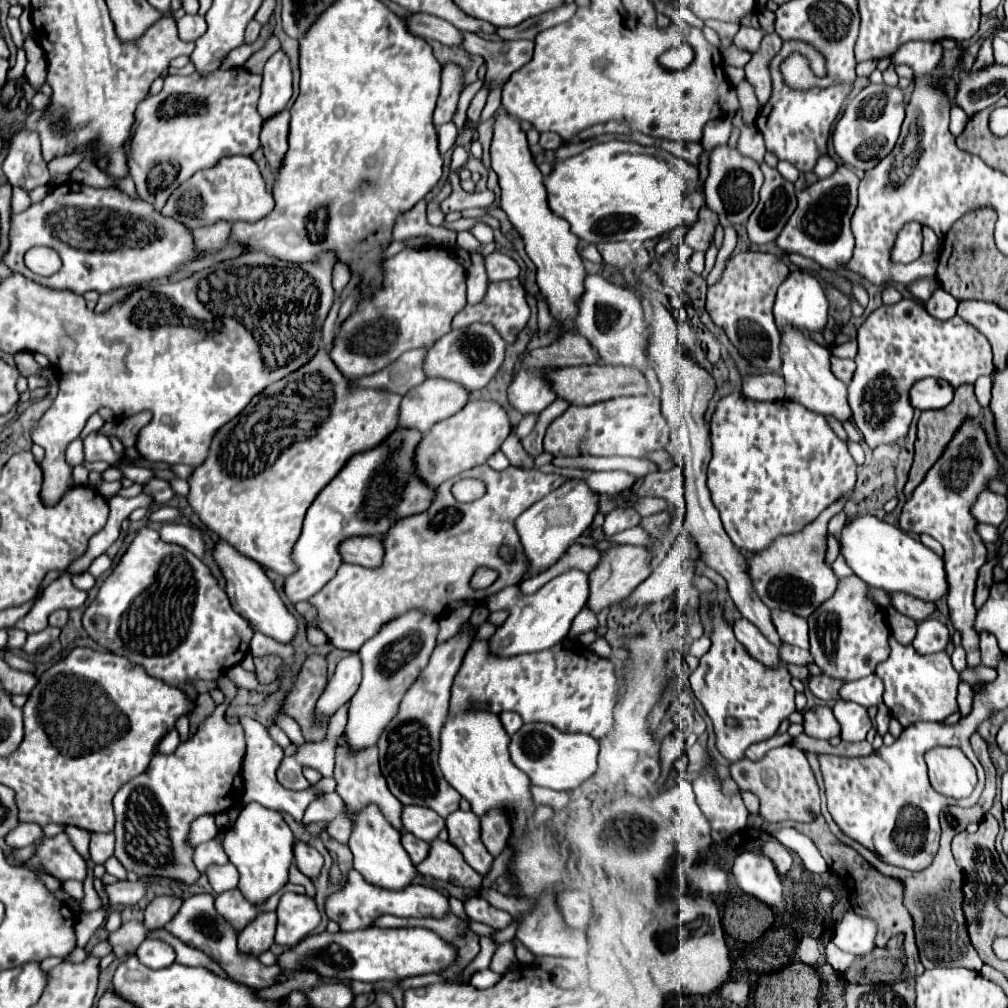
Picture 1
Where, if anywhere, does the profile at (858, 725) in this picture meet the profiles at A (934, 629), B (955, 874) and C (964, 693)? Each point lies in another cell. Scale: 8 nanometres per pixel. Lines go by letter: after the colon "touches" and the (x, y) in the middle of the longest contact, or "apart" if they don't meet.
A: apart
B: apart
C: apart

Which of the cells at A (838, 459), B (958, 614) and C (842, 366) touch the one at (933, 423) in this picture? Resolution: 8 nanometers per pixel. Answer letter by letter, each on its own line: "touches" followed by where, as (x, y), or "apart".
A: apart
B: touches (943, 453)
C: apart

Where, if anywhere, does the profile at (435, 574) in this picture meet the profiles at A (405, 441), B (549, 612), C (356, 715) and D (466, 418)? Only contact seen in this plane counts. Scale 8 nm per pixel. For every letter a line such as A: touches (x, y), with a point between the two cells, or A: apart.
A: touches (412, 514)
B: touches (501, 589)
C: touches (394, 618)
D: touches (458, 474)

